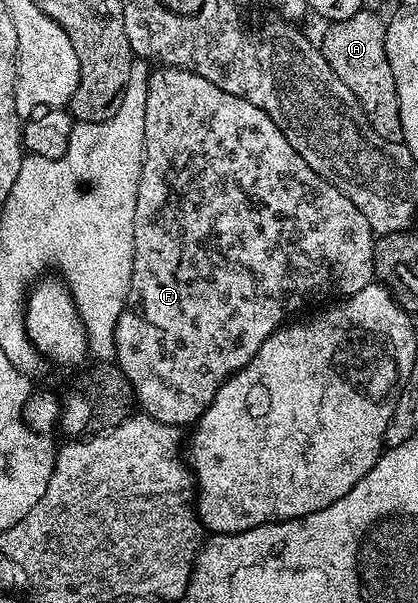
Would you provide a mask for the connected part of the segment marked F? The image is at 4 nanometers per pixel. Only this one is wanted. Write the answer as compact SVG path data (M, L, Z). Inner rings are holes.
M158 67L151 72L148 79L148 99L144 107L144 151L142 152L142 170L140 171L140 187L136 191L136 219L134 220L134 262L132 263L132 283L128 291L128 299L124 311L120 315L120 319L116 323L116 365L120 372L128 379L128 383L134 392L135 402L140 406L141 412L147 413L152 419L156 419L165 425L175 427L193 426L204 415L204 411L212 403L212 399L216 395L216 391L220 391L220 387L229 379L233 373L240 372L246 364L252 359L252 355L256 355L256 351L260 351L260 347L264 343L264 339L268 339L277 329L287 324L288 319L295 316L297 309L302 309L305 305L317 306L319 303L329 302L331 299L345 299L356 295L356 291L360 291L364 287L368 287L375 280L374 276L374 242L376 234L370 229L368 219L364 219L364 215L360 215L360 207L356 207L356 203L352 203L352 199L345 197L336 187L332 187L332 183L328 183L320 175L316 175L316 171L312 171L312 167L308 167L308 163L304 163L304 159L300 159L300 155L296 155L296 151L292 151L292 143L288 143L288 139L284 139L284 131L280 131L280 127L276 127L276 123L272 123L272 119L260 107L256 107L252 103L248 103L248 99L240 99L236 95L228 95L228 91L224 91L220 87L216 87L216 83L212 83L208 79L204 79L200 75L196 75L187 69L179 69L177 67Z

